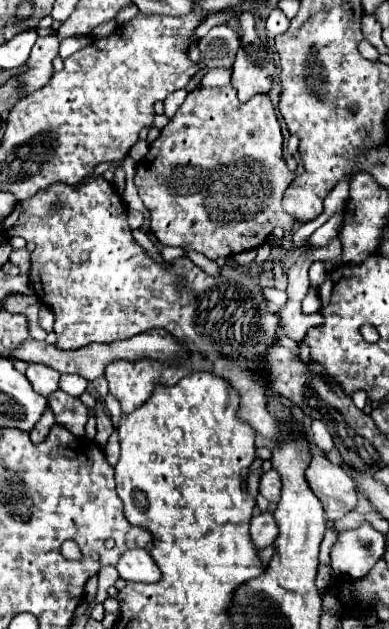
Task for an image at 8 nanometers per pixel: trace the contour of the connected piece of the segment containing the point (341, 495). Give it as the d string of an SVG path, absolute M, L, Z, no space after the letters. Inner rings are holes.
M312 451L312 461L306 469L306 481L312 493L324 505L330 521L344 517L358 503L354 479L344 467L330 463L320 451Z

